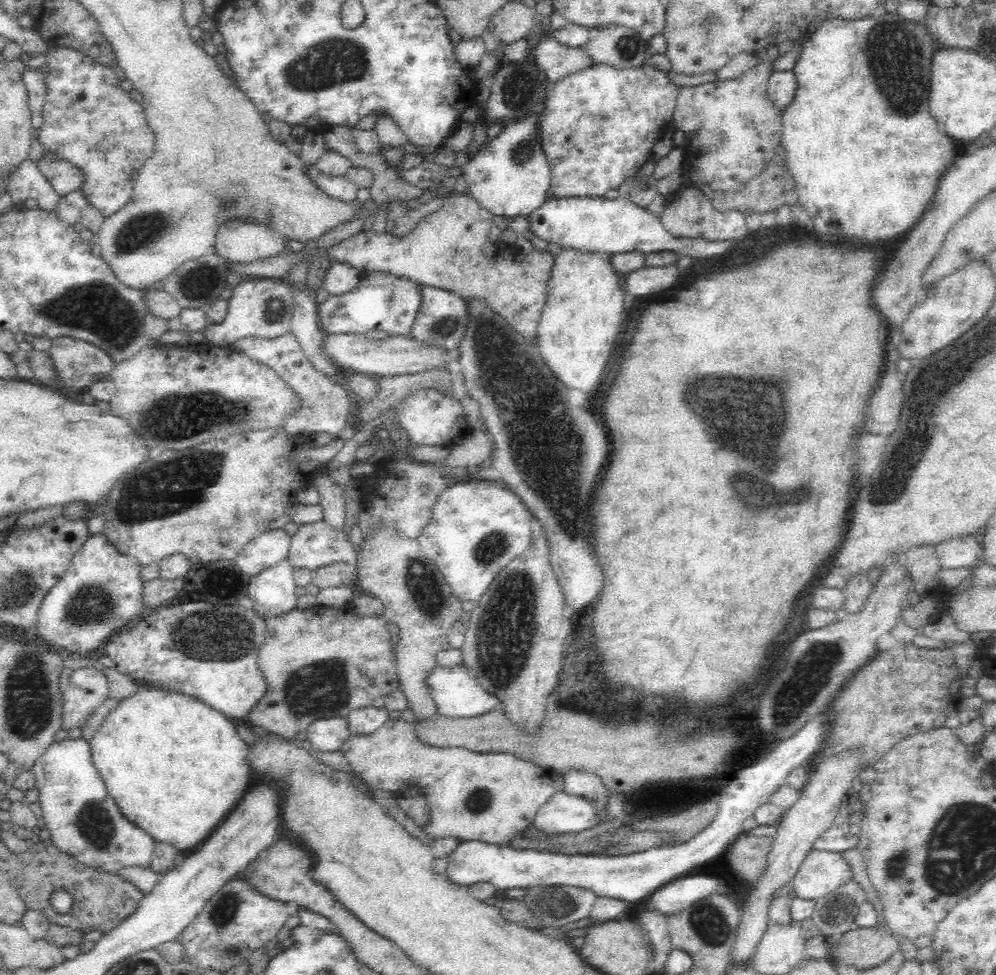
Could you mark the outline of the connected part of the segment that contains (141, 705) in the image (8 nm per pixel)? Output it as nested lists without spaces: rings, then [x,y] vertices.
[[[137,682],[136,692],[117,702],[118,704],[108,712],[108,716],[102,720],[100,726],[94,730],[94,734],[92,734],[89,743],[91,760],[94,763],[94,767],[98,770],[100,777],[103,779],[109,795],[114,797],[121,812],[131,822],[146,829],[154,837],[155,841],[172,843],[176,847],[182,848],[182,850],[184,848],[197,849],[215,827],[228,816],[228,813],[234,810],[236,804],[238,804],[238,799],[254,780],[252,777],[254,773],[251,769],[251,761],[254,761],[255,750],[240,738],[240,734],[238,734],[238,730],[236,730],[232,719],[212,707],[212,705],[206,703],[206,701],[202,701],[200,697],[194,698],[188,695],[188,693],[170,687],[170,685],[154,685]]]

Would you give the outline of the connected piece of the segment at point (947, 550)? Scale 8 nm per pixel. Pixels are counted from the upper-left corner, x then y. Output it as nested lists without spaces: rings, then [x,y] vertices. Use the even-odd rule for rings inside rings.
[[[972,533],[938,542],[935,544],[935,555],[944,568],[969,568],[979,563],[980,547],[978,534]]]

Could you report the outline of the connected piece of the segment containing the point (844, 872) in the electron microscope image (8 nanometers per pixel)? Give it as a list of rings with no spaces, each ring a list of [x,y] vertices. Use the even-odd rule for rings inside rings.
[[[812,849],[792,881],[796,897],[816,900],[852,880],[850,865],[839,852]]]

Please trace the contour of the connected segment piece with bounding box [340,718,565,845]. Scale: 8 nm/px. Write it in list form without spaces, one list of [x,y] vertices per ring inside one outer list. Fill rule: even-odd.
[[[388,719],[372,734],[350,735],[341,746],[341,752],[348,760],[350,768],[364,782],[374,789],[402,791],[414,789],[424,795],[432,814],[432,825],[422,828],[432,838],[454,836],[460,840],[479,840],[497,845],[506,844],[512,837],[521,836],[531,825],[538,808],[557,792],[565,790],[565,775],[538,766],[521,757],[502,752],[472,752],[466,748],[439,748],[425,744],[418,733],[415,723]]]

